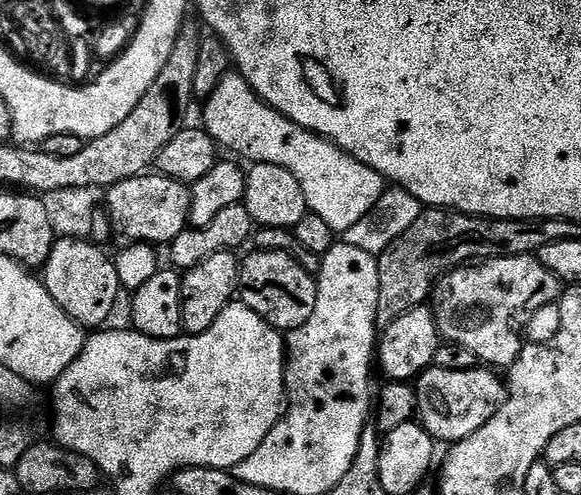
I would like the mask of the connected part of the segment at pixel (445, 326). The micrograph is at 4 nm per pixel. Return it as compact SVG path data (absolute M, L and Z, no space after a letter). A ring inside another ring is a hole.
M509 255L502 259L489 259L479 265L465 265L448 272L434 287L434 314L441 336L449 343L457 343L476 354L481 364L492 369L511 368L524 352L524 326L543 307L557 302L562 295L562 284L544 268L539 258L531 255Z

